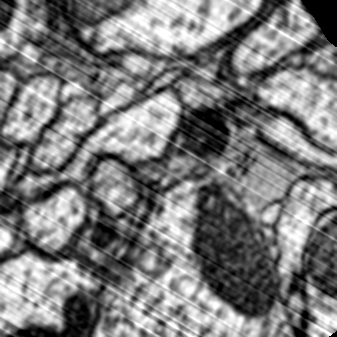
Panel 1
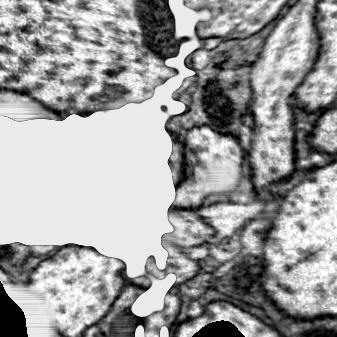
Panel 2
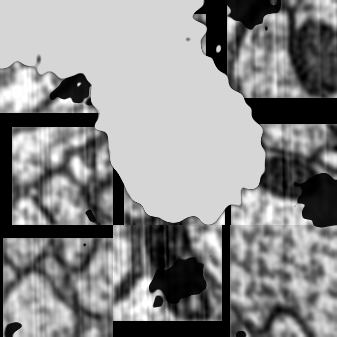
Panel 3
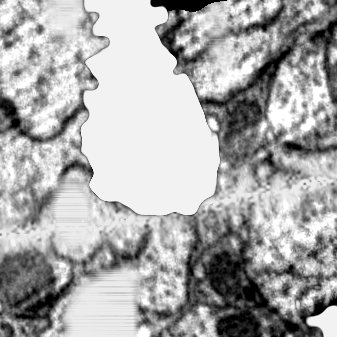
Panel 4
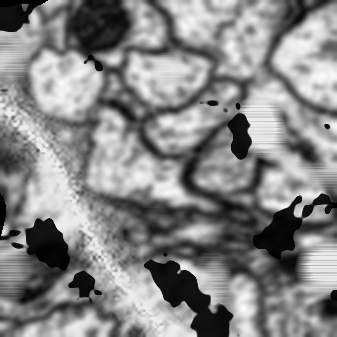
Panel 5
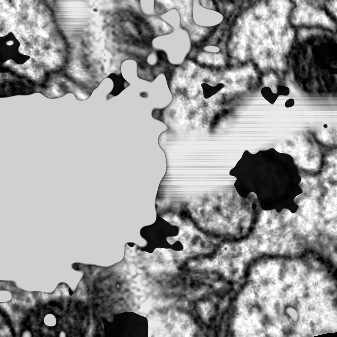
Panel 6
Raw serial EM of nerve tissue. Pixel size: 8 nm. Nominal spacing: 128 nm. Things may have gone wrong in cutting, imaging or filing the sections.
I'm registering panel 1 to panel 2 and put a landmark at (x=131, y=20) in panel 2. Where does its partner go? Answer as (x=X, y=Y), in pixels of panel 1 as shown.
(x=227, y=298)

